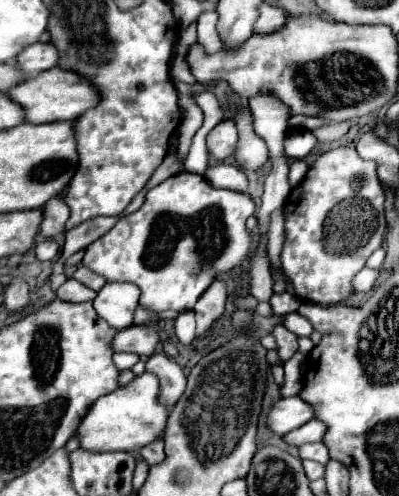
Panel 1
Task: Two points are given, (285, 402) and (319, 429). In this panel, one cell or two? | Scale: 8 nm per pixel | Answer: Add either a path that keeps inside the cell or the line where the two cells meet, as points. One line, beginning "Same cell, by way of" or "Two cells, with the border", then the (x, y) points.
Two cells, with the border (282, 438), (284, 435), (286, 435), (286, 433), (289, 433), (291, 430), (297, 429), (298, 427), (305, 425), (308, 421), (311, 421), (314, 418)

